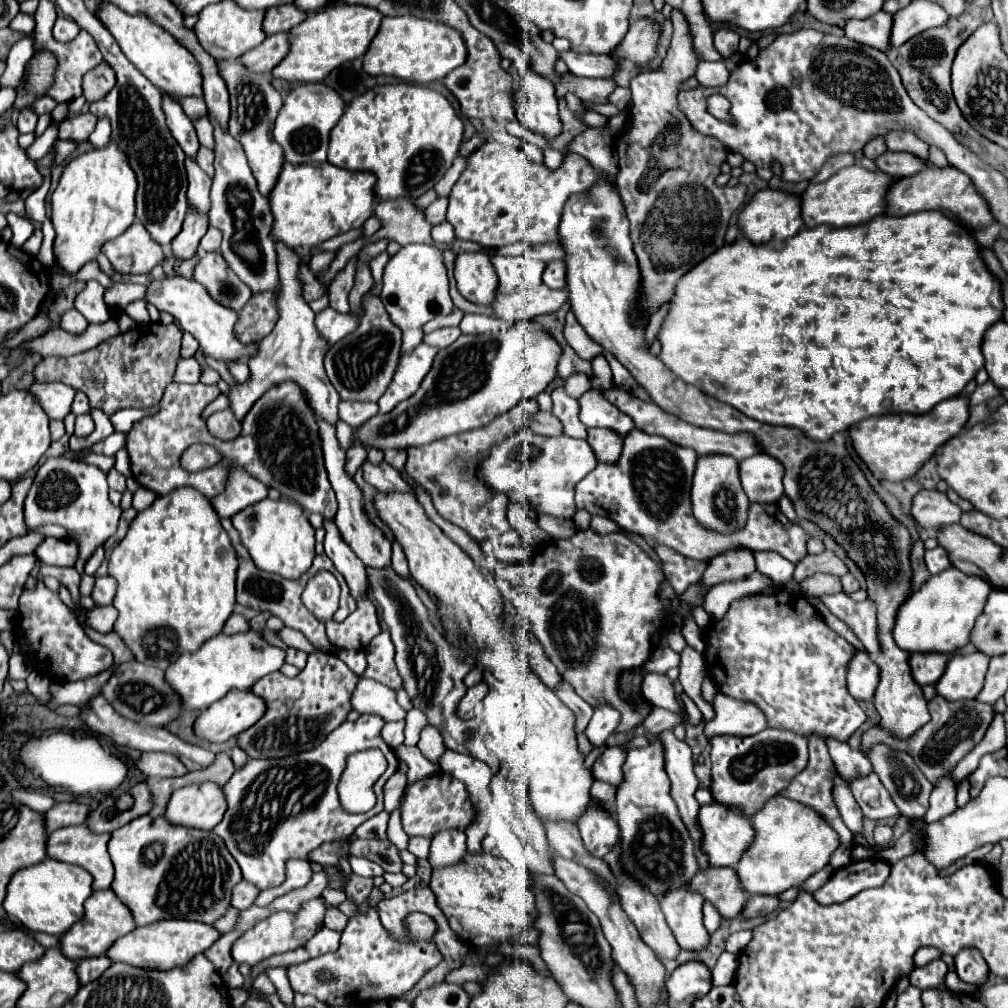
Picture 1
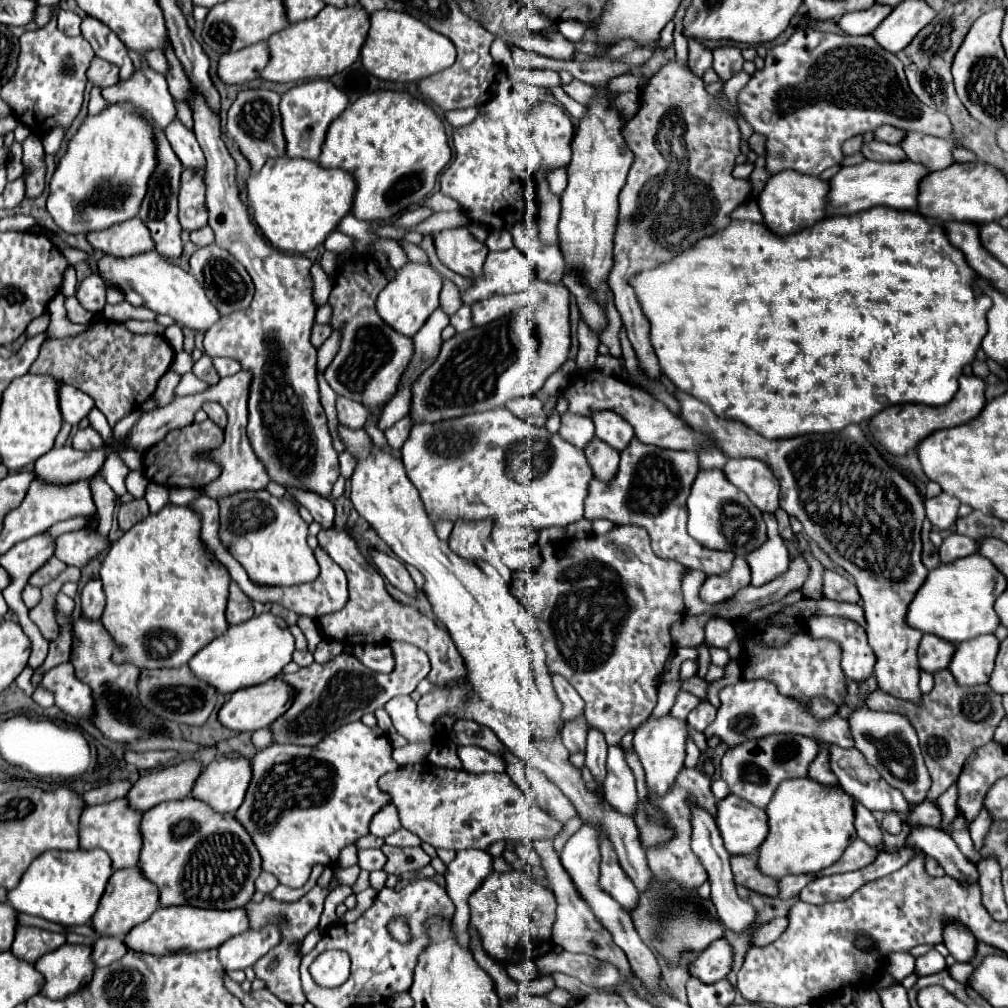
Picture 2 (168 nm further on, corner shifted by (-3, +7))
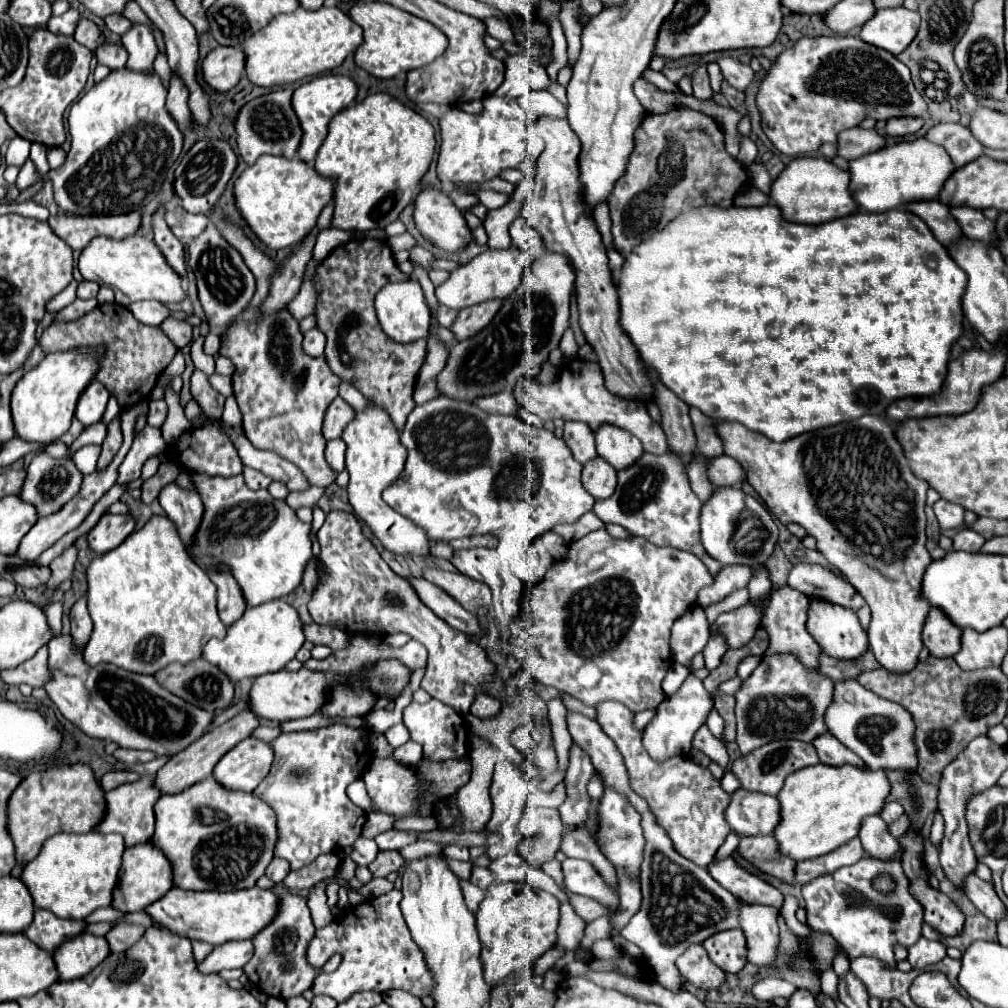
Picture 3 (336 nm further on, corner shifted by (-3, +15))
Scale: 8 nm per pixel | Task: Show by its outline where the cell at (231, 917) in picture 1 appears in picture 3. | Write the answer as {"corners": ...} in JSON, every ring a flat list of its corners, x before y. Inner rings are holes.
{"corners":[[275,885,271,891,279,897,279,911,275,919,271,921,271,925,261,929,253,937,255,955,243,967,243,971,247,973,253,987,267,993,269,997,291,999,291,997,301,995,305,989,309,989,317,975,315,969,311,969,311,965,307,965,305,961,305,951,311,937,315,935,315,925,311,921,311,913,309,913,305,897,289,893,283,885]]}

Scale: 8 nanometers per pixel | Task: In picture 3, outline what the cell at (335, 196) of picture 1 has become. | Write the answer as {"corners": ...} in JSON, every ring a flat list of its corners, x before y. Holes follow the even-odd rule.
{"corners":[[263,155,235,181,235,201,257,237,271,249,295,247,317,227,317,217,335,197,335,179,319,177,303,159]]}

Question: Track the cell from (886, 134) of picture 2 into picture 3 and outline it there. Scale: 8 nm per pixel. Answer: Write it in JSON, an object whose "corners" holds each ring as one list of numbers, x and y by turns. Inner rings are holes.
{"corners":[[903,117,903,119,889,119,885,125,885,133,889,137,905,137,905,135,913,135,923,127,925,119,919,117]]}

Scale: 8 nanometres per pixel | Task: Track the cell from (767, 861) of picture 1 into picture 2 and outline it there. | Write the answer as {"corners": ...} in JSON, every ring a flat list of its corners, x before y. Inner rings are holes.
{"corners":[[809,777,783,781,767,805,769,835,759,847,759,869,781,879,785,875,817,873,833,865,855,841,855,799,839,785,819,785]]}

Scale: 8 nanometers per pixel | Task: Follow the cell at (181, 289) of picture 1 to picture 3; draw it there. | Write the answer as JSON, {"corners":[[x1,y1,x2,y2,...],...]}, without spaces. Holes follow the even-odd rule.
{"corners":[[135,235,127,237,123,241,107,239,107,237,95,237,89,247,83,249,79,257,79,271,83,279,97,281,99,285,111,287,115,293,115,301,119,305,131,305,133,301,159,301,159,303,181,303,185,299,185,283,179,273,175,273,155,241]]}

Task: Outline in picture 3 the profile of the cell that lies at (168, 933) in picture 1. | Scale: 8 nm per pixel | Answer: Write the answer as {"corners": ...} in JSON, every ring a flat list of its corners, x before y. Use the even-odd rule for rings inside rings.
{"corners":[[173,887,145,911,165,931,193,941,221,945,235,939,253,939,253,935,275,917,277,897,271,891,259,887,243,889,239,893,191,893]]}

